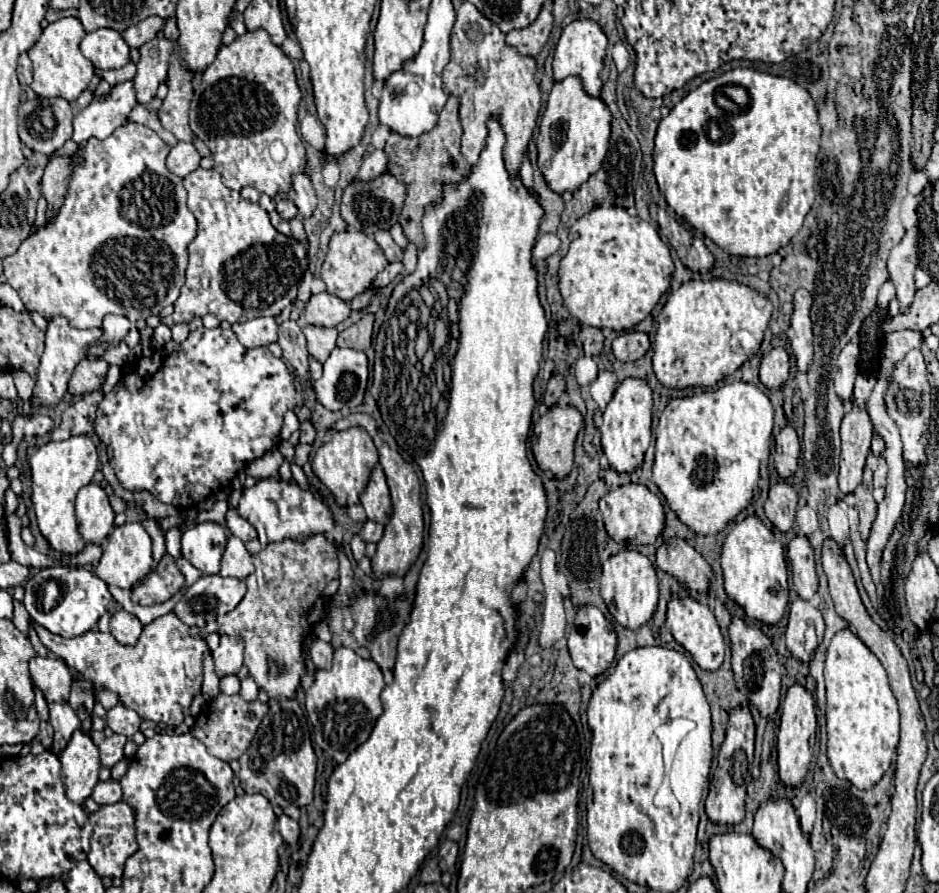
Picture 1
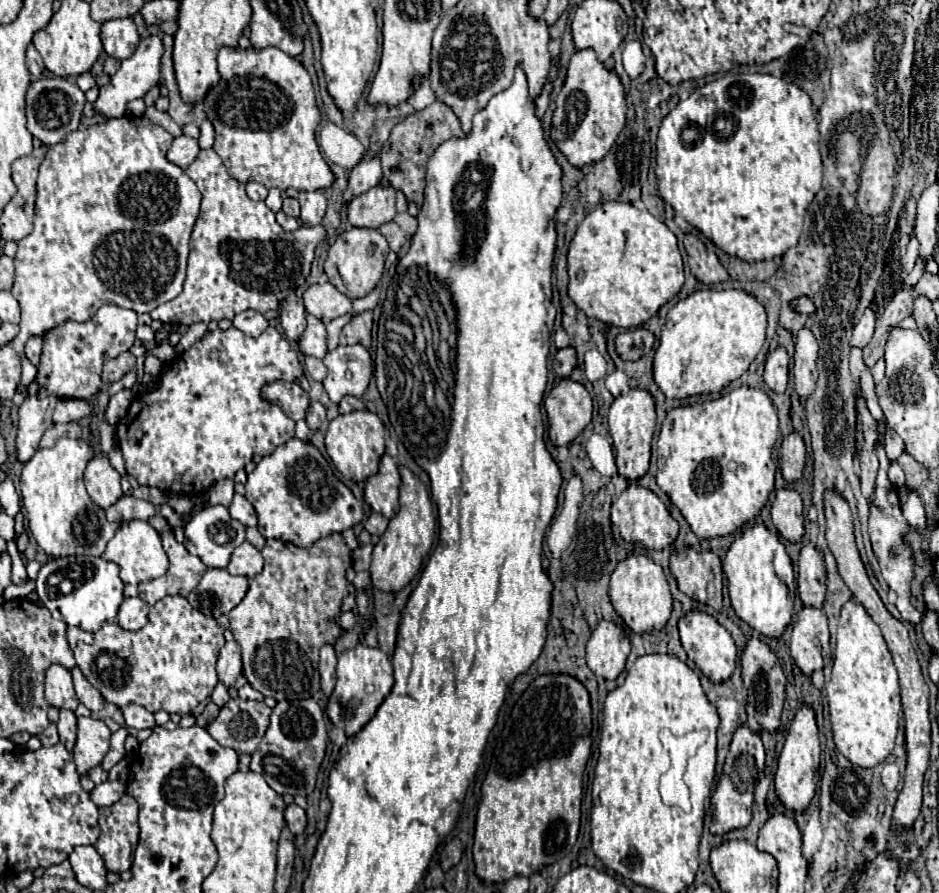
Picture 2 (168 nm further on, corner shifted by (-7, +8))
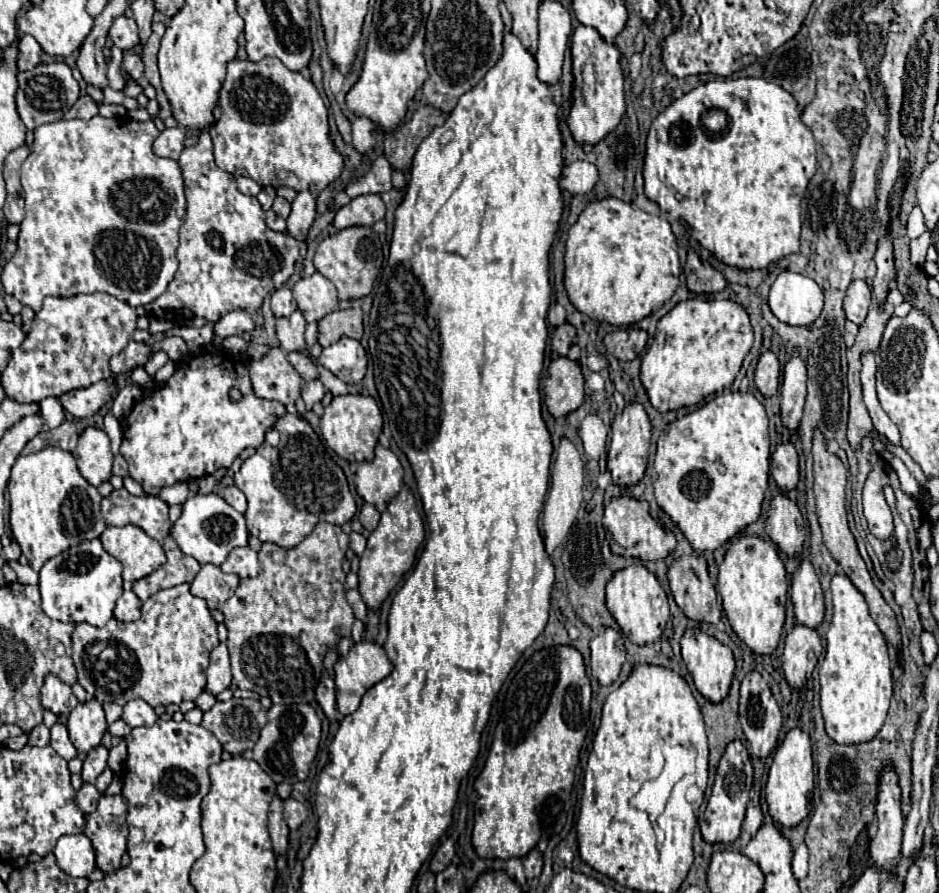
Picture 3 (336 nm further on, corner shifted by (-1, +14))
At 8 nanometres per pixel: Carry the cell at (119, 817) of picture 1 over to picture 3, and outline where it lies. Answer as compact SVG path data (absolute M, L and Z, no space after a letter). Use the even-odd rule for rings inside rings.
M102 795L98 809L86 817L84 835L96 851L96 865L104 873L120 869L120 859L126 853L128 805L124 795Z

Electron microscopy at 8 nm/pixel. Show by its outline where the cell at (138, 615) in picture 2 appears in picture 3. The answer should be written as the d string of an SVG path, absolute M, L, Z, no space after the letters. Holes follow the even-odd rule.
M124 591L120 595L120 599L116 601L114 617L124 623L136 621L136 619L140 619L140 607L142 607L142 601L132 591Z

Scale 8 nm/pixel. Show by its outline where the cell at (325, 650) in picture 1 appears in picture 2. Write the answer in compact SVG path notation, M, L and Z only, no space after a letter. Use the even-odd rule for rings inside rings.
M324 645L320 649L320 677L322 677L322 691L328 697L334 689L334 679L336 675L336 653L332 645Z

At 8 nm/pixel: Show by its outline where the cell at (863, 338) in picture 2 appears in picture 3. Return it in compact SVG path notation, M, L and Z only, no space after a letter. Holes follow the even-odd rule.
M854 281L848 287L848 295L844 301L844 311L846 317L854 323L854 325L862 325L862 321L868 315L870 309L870 301L872 301L872 293L868 289L868 285L864 281Z

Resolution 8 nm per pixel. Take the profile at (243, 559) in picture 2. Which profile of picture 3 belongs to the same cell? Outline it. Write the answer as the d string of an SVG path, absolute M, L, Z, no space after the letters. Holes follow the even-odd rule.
M236 547L220 567L224 573L234 573L238 577L256 577L260 573L258 553L250 547Z

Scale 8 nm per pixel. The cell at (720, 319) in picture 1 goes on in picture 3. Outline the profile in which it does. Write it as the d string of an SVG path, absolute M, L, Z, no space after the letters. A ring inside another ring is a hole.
M692 297L686 301L676 303L658 323L658 331L654 337L654 343L650 345L648 353L642 357L642 371L640 379L646 387L646 393L650 397L650 403L658 411L678 409L686 405L696 405L700 399L704 399L710 393L722 391L732 385L734 377L738 375L744 357L748 355L754 341L750 317L746 309L732 301L732 299L702 299Z

